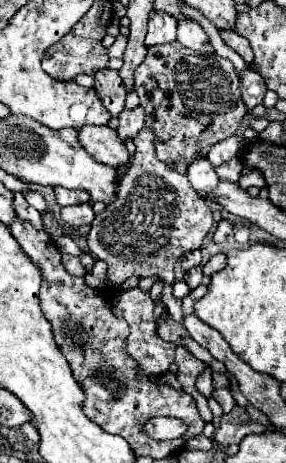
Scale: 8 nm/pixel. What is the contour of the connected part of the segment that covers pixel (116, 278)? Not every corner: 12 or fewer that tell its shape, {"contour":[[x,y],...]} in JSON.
{"contour":[[141,129],[87,245],[107,285],[201,249],[205,199]]}

